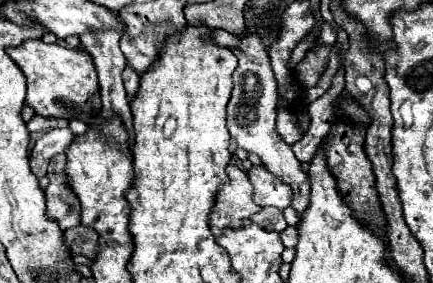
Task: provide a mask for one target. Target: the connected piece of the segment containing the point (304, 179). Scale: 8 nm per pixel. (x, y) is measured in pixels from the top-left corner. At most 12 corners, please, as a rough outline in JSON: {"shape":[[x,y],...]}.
{"shape":[[256,34],[234,50],[228,130],[308,208],[308,174],[276,134],[278,84]]}

